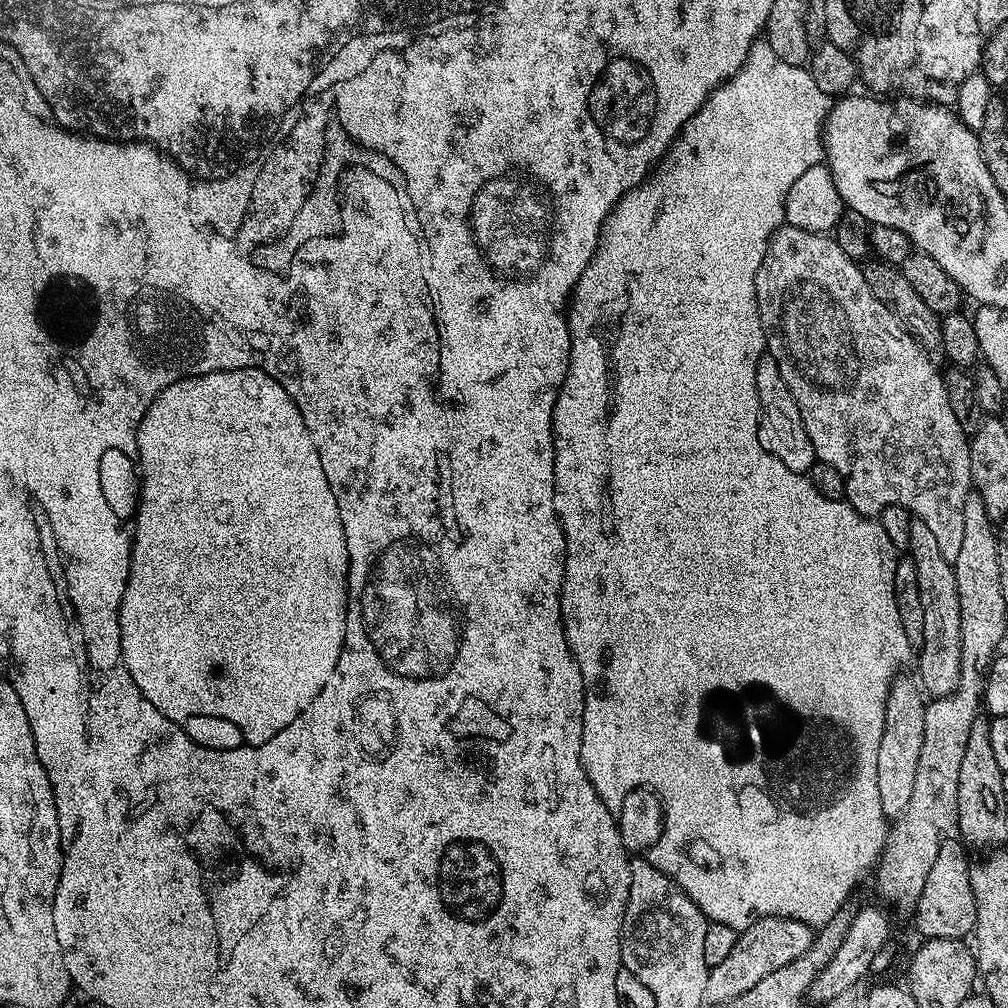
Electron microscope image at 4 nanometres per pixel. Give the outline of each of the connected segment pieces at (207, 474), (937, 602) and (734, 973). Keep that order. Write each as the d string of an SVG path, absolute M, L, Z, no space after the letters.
M259 368L187 376L163 389L157 403L149 409L149 417L158 417L158 425L143 424L136 432L140 513L136 516L132 537L128 600L124 600L124 656L128 656L128 668L132 668L136 684L140 684L168 716L184 720L188 712L212 712L212 716L236 720L236 724L248 732L248 740L268 740L276 728L284 728L284 724L294 722L294 718L307 712L317 696L327 689L350 628L348 551L334 490L330 490L330 482L326 482L322 458L318 458L299 403L286 394L275 376Z
M913 519L910 526L907 551L910 559L916 563L918 570L918 590L922 590L923 646L918 650L918 674L921 689L933 699L944 697L957 688L961 676L961 611L958 603L958 582L954 578L953 561L942 558L942 550L938 550L938 538L926 526L926 522Z
M763 916L737 935L734 950L718 966L708 969L706 978L705 1001L712 1006L722 1002L730 1002L730 998L738 998L738 994L746 994L746 990L754 990L766 974L774 974L774 970L782 970L782 966L790 966L796 958L802 958L812 945L814 929L811 924L803 924L781 916Z

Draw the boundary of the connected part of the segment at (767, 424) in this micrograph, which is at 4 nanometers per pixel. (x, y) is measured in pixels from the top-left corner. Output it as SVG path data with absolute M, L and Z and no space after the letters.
M767 354L760 357L755 368L755 392L758 394L759 414L757 416L756 437L759 445L770 454L774 454L784 466L795 473L809 473L817 461L816 451L802 425L801 411L798 410L794 396L786 386L778 364Z

